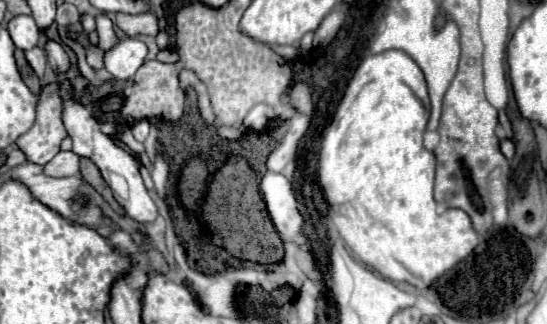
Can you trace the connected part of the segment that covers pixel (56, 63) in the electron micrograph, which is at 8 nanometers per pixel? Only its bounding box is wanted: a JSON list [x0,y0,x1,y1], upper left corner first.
[44,39,70,75]

